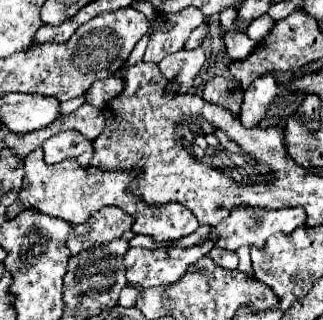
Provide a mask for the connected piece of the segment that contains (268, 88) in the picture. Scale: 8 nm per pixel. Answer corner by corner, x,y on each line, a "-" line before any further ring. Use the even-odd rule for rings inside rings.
271,74
259,76
245,90
243,106
241,106
241,112
239,112
239,120
243,122
243,126
247,126
247,128
257,126
265,118
265,112
267,112
269,104
275,100
277,94
279,94
279,88
277,88
275,78

